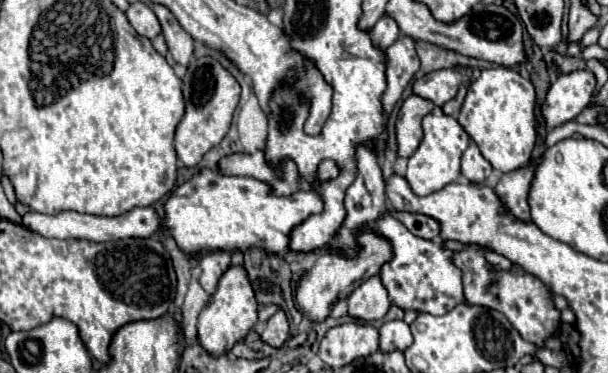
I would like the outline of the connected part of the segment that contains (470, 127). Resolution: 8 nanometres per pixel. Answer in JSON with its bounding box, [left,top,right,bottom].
[458,68,534,172]

